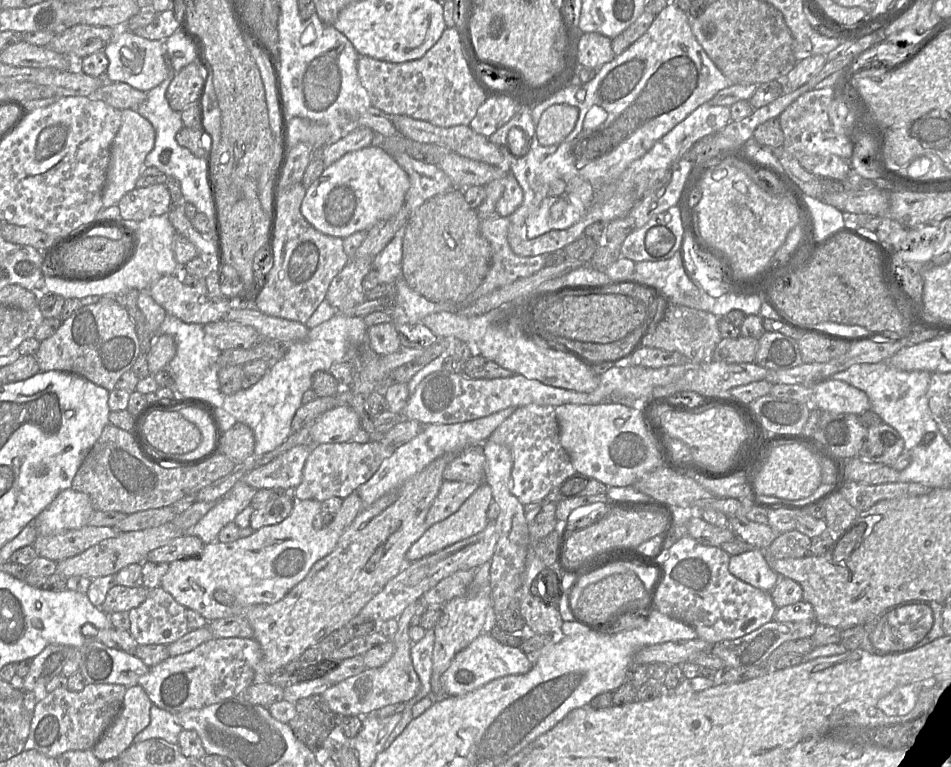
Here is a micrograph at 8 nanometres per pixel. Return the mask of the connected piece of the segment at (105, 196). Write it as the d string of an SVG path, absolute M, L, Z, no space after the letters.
M133 109L122 110L122 123L111 148L106 182L102 192L102 206L117 205L120 199L136 188L136 182L145 167L146 156L155 144L155 129L152 124Z

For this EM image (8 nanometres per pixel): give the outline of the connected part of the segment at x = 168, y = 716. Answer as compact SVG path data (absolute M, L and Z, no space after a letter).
M153 704L150 709L150 723L135 736L134 743L149 739L161 739L171 744L177 744L181 731L182 726L174 714Z

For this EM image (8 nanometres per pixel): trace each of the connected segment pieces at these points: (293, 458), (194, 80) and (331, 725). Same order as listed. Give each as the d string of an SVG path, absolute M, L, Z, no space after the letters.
M312 444L299 445L276 457L269 463L253 469L242 480L254 488L290 493L302 481Z
M197 60L176 73L166 91L170 107L181 112L191 104L200 103L206 78Z
M321 694L300 698L295 703L296 714L288 723L294 735L310 748L319 748L331 737L336 727L335 716Z

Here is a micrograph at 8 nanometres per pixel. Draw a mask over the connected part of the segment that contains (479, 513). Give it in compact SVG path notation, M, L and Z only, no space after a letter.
M483 481L455 513L428 527L424 534L412 544L406 553L407 563L433 554L483 531L490 523L487 517L487 511L492 501L493 496L491 487Z

